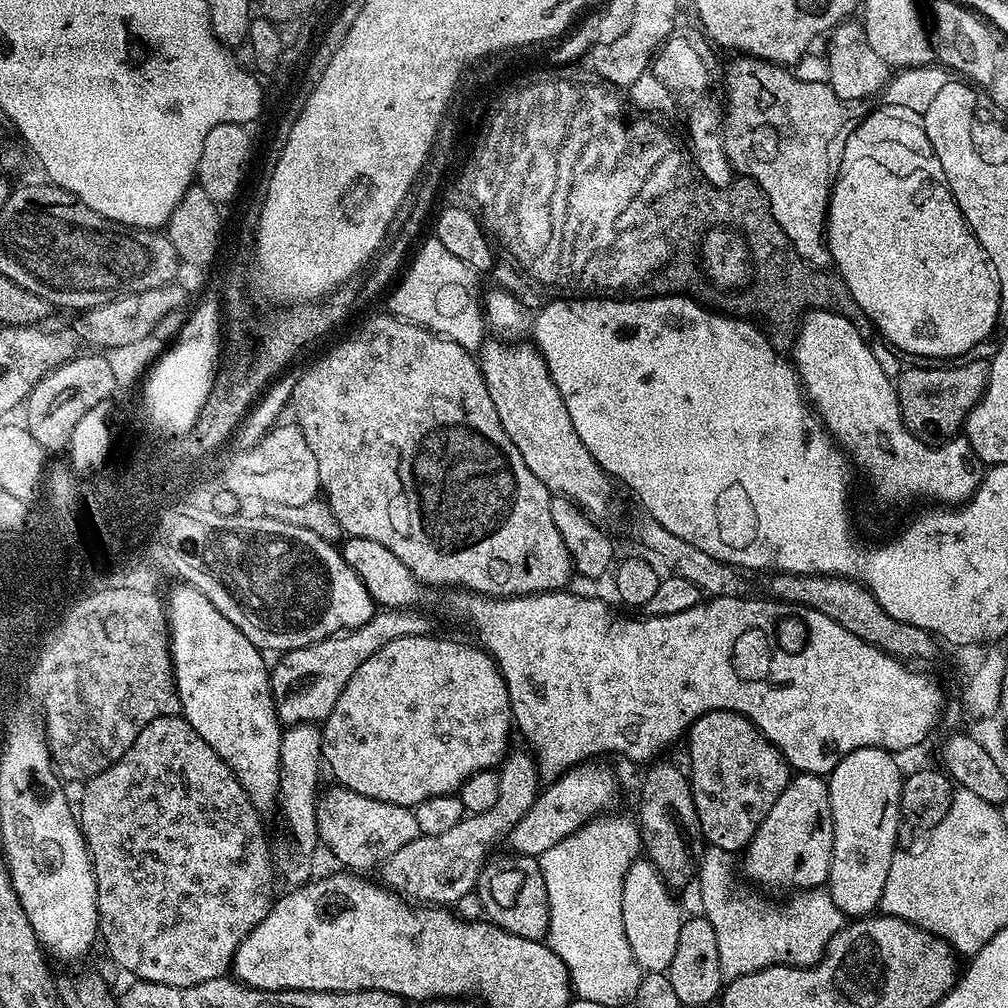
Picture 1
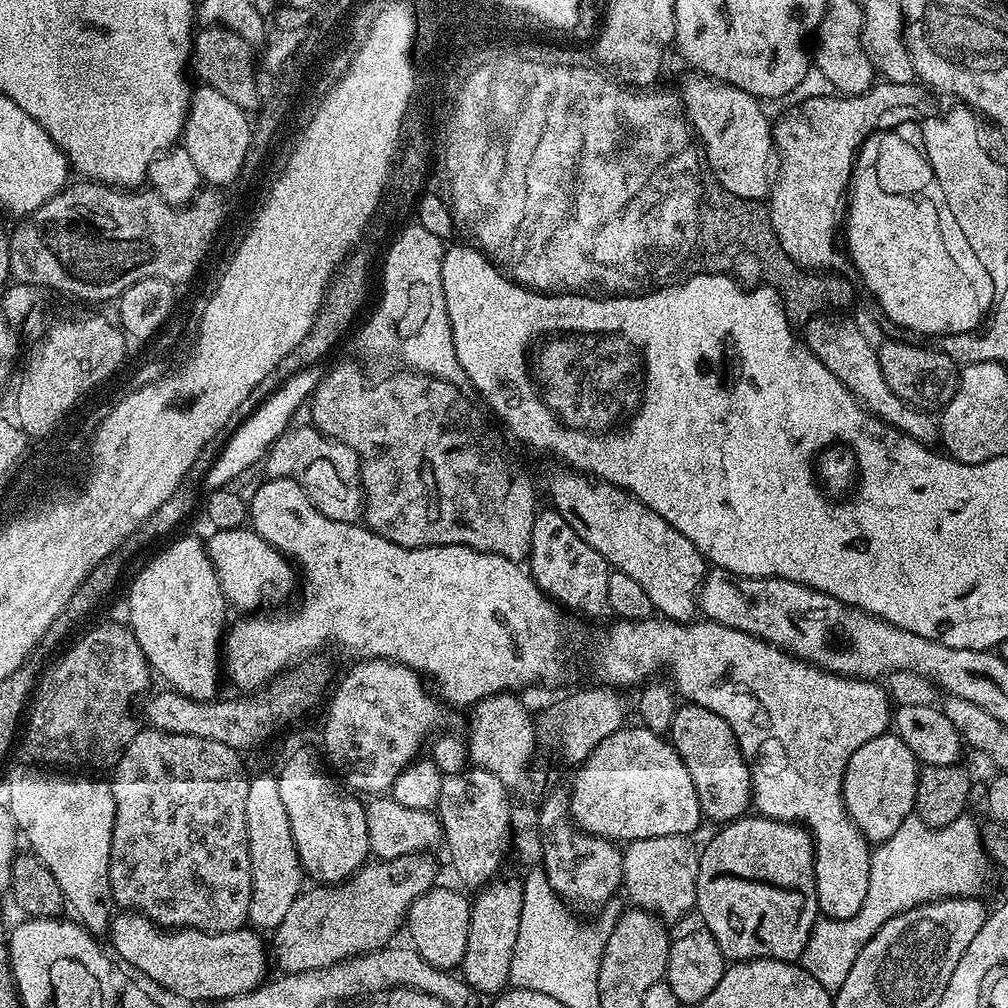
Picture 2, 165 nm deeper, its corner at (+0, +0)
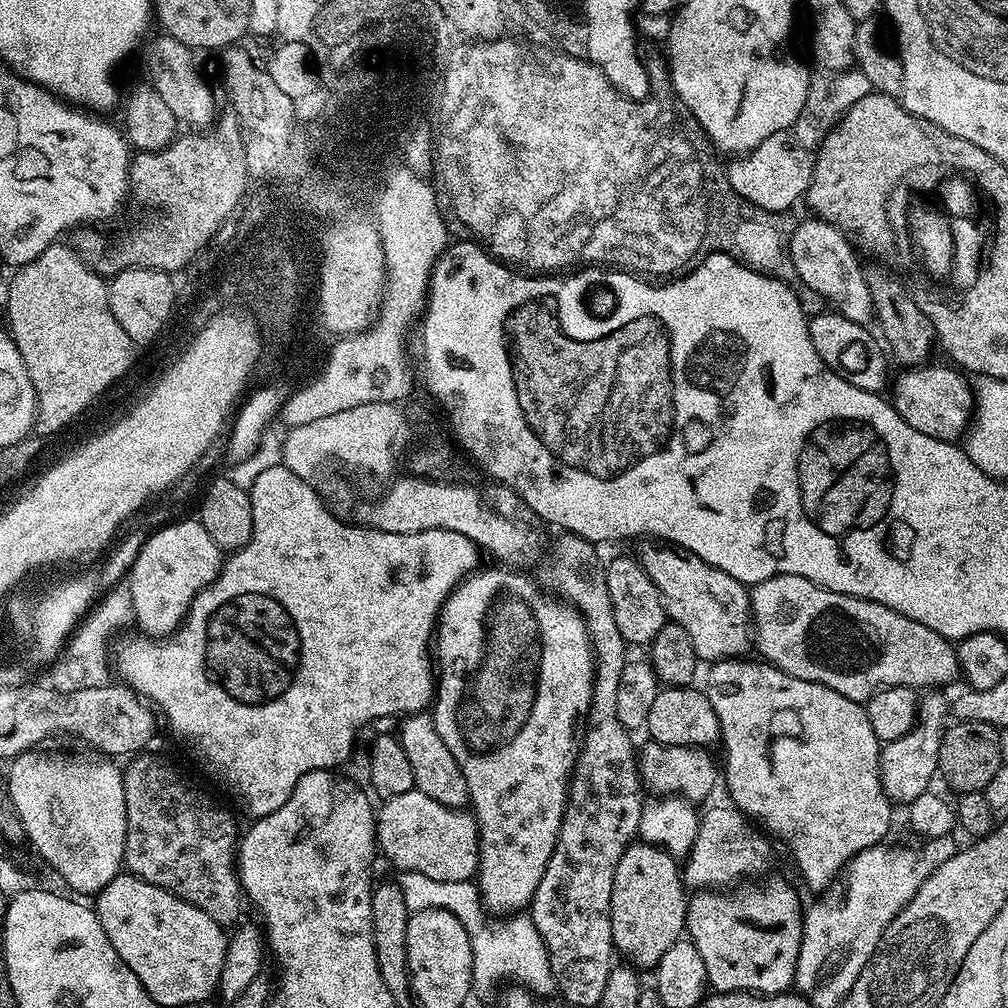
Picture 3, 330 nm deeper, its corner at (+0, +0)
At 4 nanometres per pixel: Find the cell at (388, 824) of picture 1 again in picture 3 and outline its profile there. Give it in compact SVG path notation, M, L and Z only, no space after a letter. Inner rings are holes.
M410 791L379 805L376 812L376 842L379 851L400 872L426 874L438 882L472 880L480 867L480 834L475 815L447 808L426 794Z

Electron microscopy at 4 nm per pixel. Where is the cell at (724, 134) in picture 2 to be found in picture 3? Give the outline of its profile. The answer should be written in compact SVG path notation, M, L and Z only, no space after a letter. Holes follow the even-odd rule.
M779 132L770 138L766 138L766 142L759 144L747 158L736 158L733 160L736 161L730 166L727 165L726 168L730 186L742 199L748 200L754 206L758 206L762 210L770 210L771 212L787 213L792 210L788 208L794 207L799 200L801 203L807 197L808 187L812 181L814 156L811 151L803 149L788 132Z

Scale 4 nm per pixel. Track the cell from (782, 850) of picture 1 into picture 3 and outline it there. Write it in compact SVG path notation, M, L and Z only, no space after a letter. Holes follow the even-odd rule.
M764 884L761 886L761 888L743 888L744 887L741 887L739 890L736 890L741 890L741 892L736 892L733 894L733 896L724 896L728 894L717 894L715 891L712 890L693 891L691 895L689 895L688 909L686 910L686 922L684 923L686 936L687 939L691 940L692 945L694 946L694 950L698 950L698 955L702 957L702 962L706 966L706 978L708 979L709 989L715 990L716 992L754 992L758 996L779 996L781 992L789 991L789 989L791 989L796 983L796 963L798 962L798 950L802 946L802 930L804 929L805 909L803 907L800 908L800 896L788 884Z

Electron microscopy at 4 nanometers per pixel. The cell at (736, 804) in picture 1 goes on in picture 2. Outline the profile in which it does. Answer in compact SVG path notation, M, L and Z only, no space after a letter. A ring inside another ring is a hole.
M684 702L673 714L673 724L670 731L670 743L682 758L686 770L690 770L690 782L694 782L694 790L698 794L700 815L705 821L720 820L731 822L739 820L749 811L752 804L752 779L748 763L744 760L742 750L738 746L738 738L734 738L734 730L726 722L724 716L714 714L714 710L706 710L691 702Z

